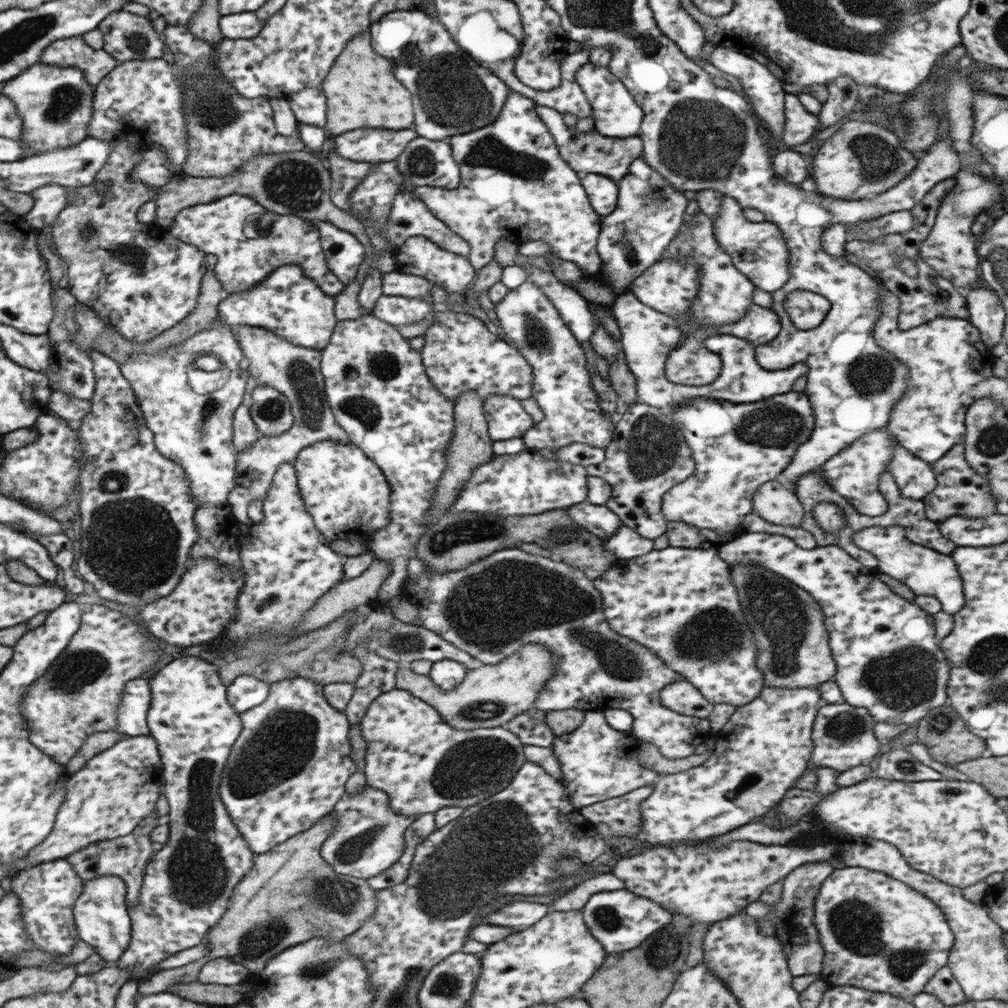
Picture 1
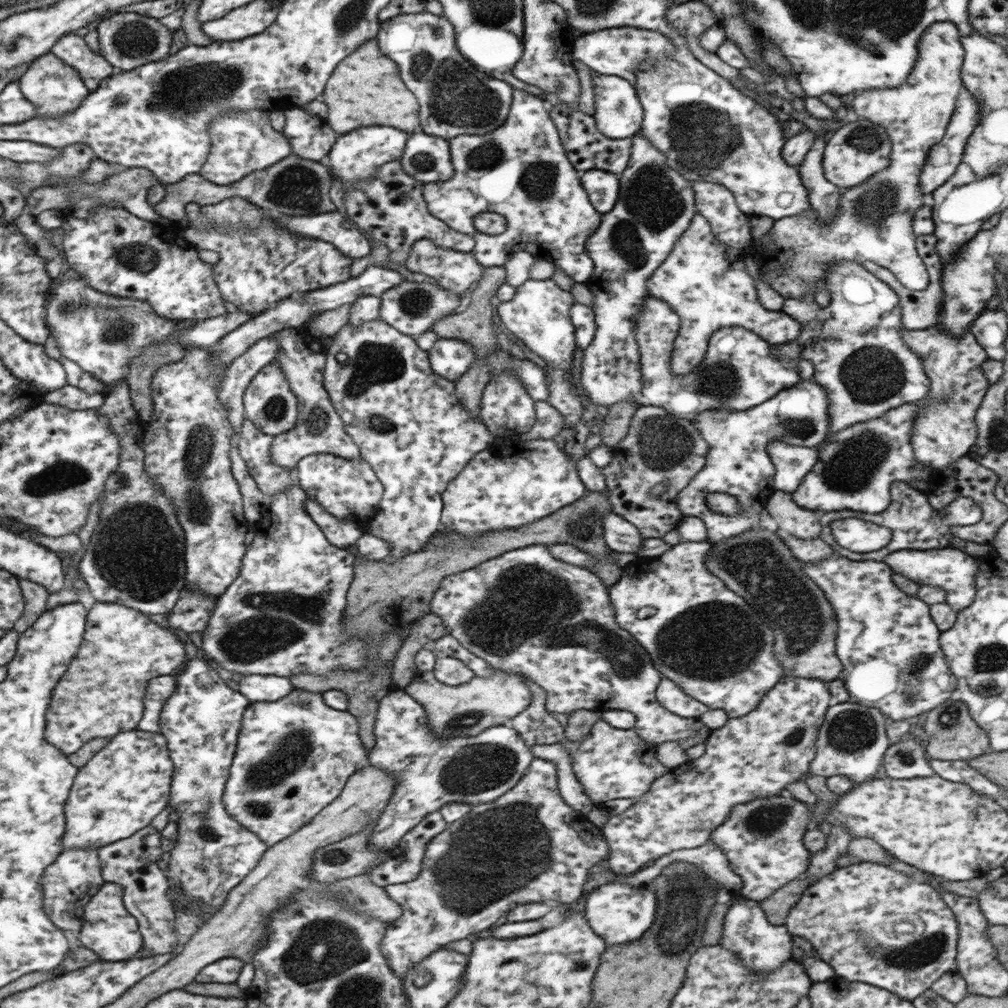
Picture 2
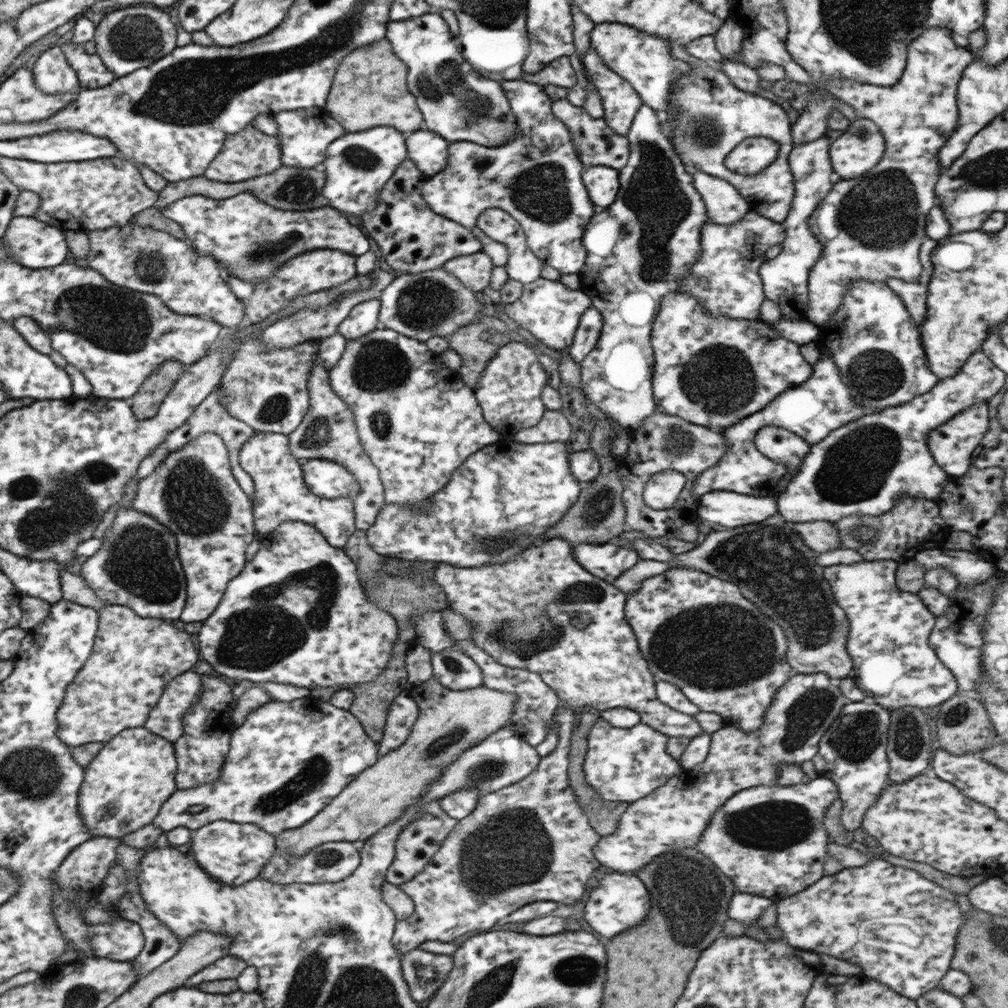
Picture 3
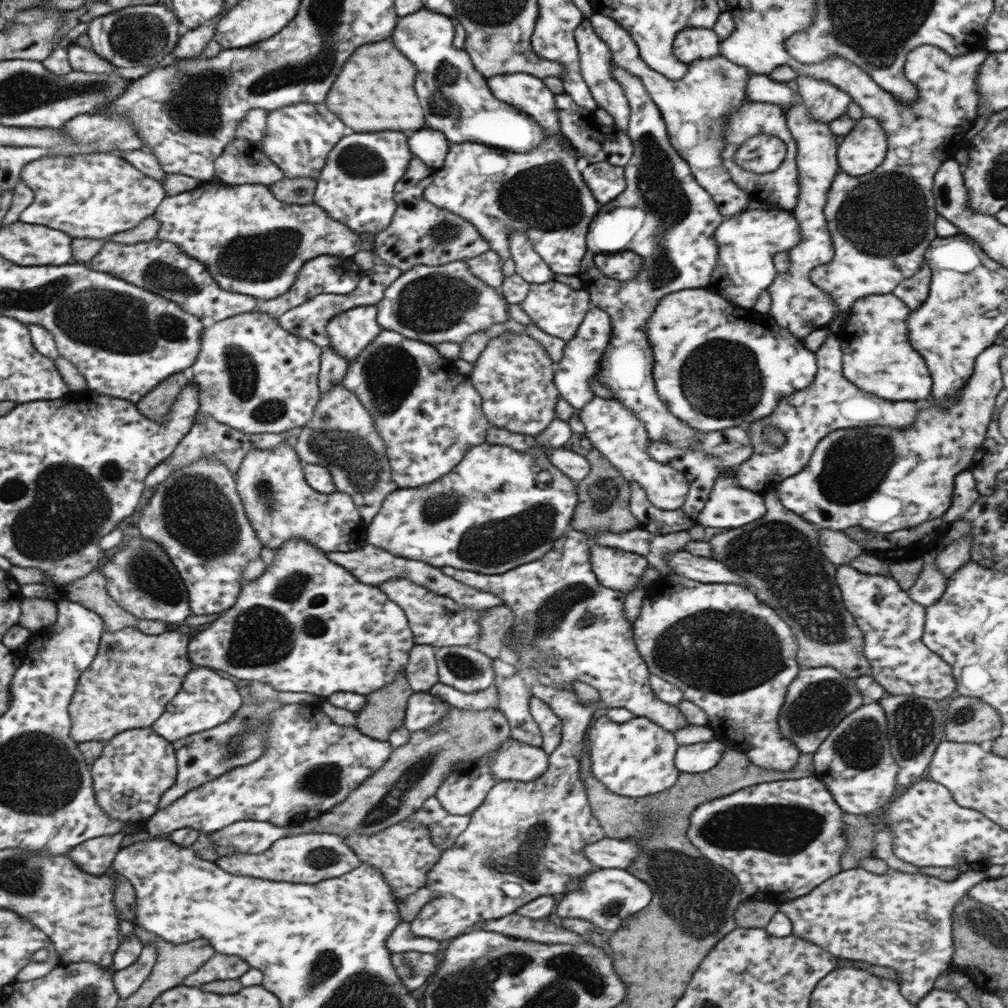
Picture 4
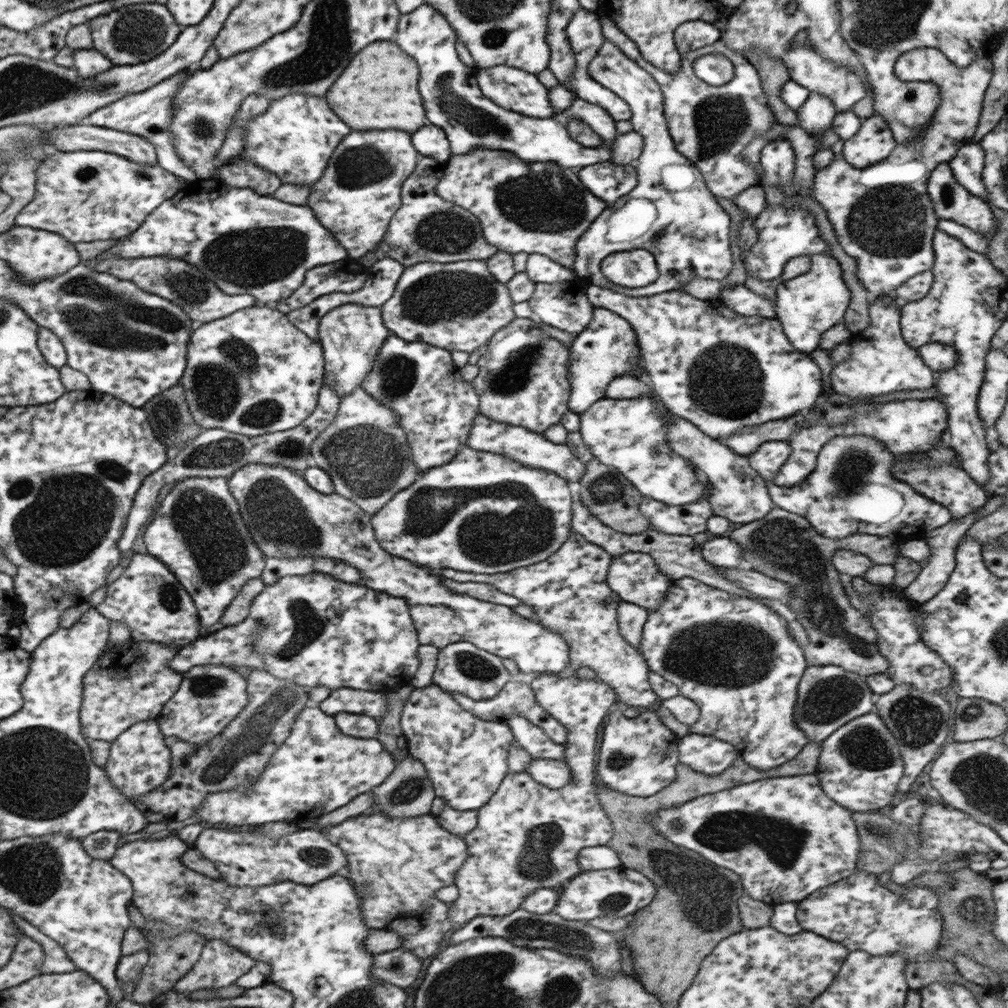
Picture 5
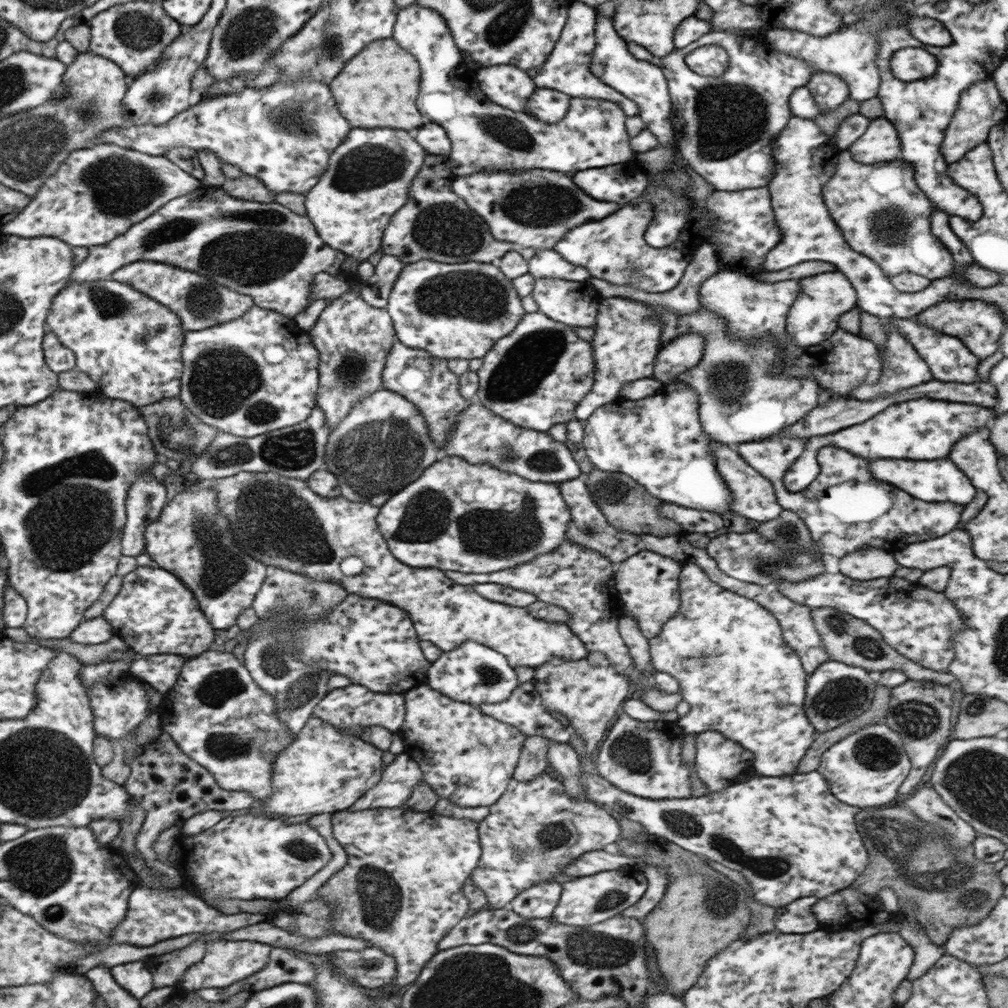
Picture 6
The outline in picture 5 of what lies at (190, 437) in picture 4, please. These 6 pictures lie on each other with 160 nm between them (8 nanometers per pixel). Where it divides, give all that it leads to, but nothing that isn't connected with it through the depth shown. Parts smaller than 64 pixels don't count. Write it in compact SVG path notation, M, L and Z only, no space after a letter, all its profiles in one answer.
M321 383L318 390L318 397L313 412L309 414L301 424L293 428L271 432L258 436L243 436L227 432L222 428L200 429L199 434L185 444L176 456L165 462L159 470L146 476L135 500L132 502L132 509L128 513L127 523L124 525L123 534L117 540L117 549L127 552L131 549L135 536L139 534L139 528L143 524L148 524L155 514L155 504L157 495L172 484L177 483L187 477L229 477L238 468L249 463L269 463L270 465L285 465L287 468L296 470L301 476L306 468L315 466L313 457L309 454L309 447L316 439L317 433L324 431L326 426L333 420L340 398L336 390L327 383Z

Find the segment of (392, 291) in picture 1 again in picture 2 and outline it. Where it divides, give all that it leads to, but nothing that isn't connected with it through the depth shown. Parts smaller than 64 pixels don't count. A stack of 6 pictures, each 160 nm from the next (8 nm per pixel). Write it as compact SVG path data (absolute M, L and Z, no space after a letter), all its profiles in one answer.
M370 264L359 276L349 278L343 283L278 300L269 309L253 315L247 322L221 337L220 342L213 348L214 354L212 355L216 358L220 367L228 366L234 358L243 354L247 348L261 338L289 327L301 329L307 318L310 318L313 313L319 314L319 312L337 308L342 304L352 303L360 296L373 295L379 297L388 288L393 288L404 281L403 276L400 276L396 271Z

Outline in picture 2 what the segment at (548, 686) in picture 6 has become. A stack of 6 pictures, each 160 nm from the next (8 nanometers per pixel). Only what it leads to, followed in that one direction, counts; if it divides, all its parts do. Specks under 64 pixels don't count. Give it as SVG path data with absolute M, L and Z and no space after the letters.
M534 758L521 778L512 786L507 792L498 796L495 800L485 804L475 804L469 809L467 814L464 814L459 820L448 823L447 828L436 834L426 845L422 869L419 874L409 883L390 884L389 886L382 887L387 893L387 896L396 902L401 909L401 914L395 920L388 921L385 927L385 934L378 942L379 950L385 959L385 963L391 969L391 973L395 977L399 977L403 982L403 977L409 973L411 966L421 963L423 959L427 959L432 952L441 948L446 948L447 944L465 938L473 938L478 935L486 934L501 914L505 914L511 906L507 904L521 904L521 902L543 902L543 900L556 900L563 904L573 904L579 901L582 897L582 886L585 882L585 874L591 866L595 865L599 860L603 860L608 856L608 844L604 839L602 832L598 826L585 820L582 814L578 814L572 808L569 808L561 796L559 796L557 783L556 783L556 768L552 762L547 760Z

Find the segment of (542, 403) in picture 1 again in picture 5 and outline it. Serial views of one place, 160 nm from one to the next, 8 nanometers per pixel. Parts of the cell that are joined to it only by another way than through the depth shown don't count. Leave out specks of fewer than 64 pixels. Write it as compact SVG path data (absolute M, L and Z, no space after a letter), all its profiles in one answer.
M576 280L546 284L537 282L527 303L543 324L577 334L591 320L594 309Z

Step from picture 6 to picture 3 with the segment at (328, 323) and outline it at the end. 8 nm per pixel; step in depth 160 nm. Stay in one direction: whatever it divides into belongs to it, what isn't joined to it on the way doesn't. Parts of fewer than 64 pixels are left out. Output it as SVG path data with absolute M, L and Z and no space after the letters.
M378 299L360 302L351 308L349 314L338 324L336 332L345 340L353 340L379 327Z

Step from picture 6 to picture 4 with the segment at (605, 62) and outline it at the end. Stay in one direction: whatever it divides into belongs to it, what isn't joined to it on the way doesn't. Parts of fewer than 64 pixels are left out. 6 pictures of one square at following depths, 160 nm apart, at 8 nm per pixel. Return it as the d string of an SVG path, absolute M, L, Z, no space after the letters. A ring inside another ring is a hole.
M609 62L609 66L611 66L613 80L623 87L624 95L630 108L628 125L624 132L627 134L629 141L631 141L633 152L627 164L623 167L623 176L626 185L623 192L621 192L621 196L617 196L613 202L603 204L598 210L609 212L613 208L631 208L631 206L634 206L644 212L640 229L635 232L629 242L625 242L619 248L620 251L629 250L634 252L644 260L639 265L640 271L637 271L637 274L635 274L637 278L623 280L623 282L621 280L607 278L605 274L601 274L602 272L593 262L593 246L597 246L597 252L603 252L605 254L605 250L599 248L599 244L595 244L593 234L597 238L601 238L601 240L603 240L603 236L599 236L599 232L591 232L593 226L588 226L586 240L589 240L589 244L586 244L586 253L581 259L579 270L575 276L581 281L583 290L589 292L588 297L590 303L595 307L599 307L609 316L612 330L610 332L608 346L605 347L602 357L596 364L596 375L594 379L599 384L608 386L610 398L622 404L623 408L626 408L643 424L650 440L667 441L673 444L674 447L689 447L690 449L694 449L698 445L698 440L694 438L694 429L686 426L675 415L672 415L667 410L666 404L659 400L654 389L652 377L652 366L654 362L645 328L649 316L653 314L657 302L663 296L679 290L703 288L708 284L709 276L713 274L712 270L717 265L718 260L718 244L713 238L713 231L716 230L717 225L724 219L724 216L719 214L716 204L711 200L709 194L695 182L687 163L670 146L665 123L661 118L659 110L657 110L657 107L649 98L648 93L645 92L641 81L637 77L623 71L621 67L613 65L611 62ZM734 467L724 468L709 492L697 523L709 528L740 528L765 515L763 494L741 488L730 476Z

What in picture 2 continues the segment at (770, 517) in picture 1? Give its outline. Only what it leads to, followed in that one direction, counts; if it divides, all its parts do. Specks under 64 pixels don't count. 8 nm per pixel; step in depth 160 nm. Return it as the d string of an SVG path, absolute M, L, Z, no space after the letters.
M774 491L767 498L764 509L771 520L777 523L780 533L801 540L813 540L819 536L821 525L817 516L814 512L805 511L805 508L793 504L789 493Z

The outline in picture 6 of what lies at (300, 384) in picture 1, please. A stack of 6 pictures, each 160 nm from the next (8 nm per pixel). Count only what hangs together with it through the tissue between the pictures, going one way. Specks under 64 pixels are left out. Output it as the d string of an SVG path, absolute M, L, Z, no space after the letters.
M379 389L361 397L329 431L324 446L324 464L325 469L336 476L342 498L351 503L373 504L373 507L379 508L401 488L413 483L424 468L438 460L438 450L430 441L425 421L414 404L396 392Z

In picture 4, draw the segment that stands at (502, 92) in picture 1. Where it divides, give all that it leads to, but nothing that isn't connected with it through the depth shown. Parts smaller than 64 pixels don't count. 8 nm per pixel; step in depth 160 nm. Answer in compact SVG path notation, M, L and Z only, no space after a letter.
M421 8L408 16L399 17L390 38L397 48L419 72L415 76L415 94L423 108L425 126L445 134L449 144L476 143L484 148L505 148L511 152L527 152L541 146L545 138L542 128L529 115L497 100L489 90L485 78L474 70L468 54L452 46L454 29L449 17Z

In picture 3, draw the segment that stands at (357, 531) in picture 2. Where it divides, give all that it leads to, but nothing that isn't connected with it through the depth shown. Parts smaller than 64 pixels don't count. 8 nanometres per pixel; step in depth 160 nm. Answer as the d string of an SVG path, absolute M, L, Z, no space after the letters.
M254 431L238 450L238 463L253 482L250 501L254 530L262 540L285 522L303 522L316 528L331 548L344 548L348 536L356 529L351 499L321 499L309 492L302 478L301 460L289 452L287 435Z

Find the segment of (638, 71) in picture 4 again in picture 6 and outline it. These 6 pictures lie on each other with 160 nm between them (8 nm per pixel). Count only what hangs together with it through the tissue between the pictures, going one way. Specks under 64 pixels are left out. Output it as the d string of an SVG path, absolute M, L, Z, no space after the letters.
M715 31L709 34L709 38L711 38L711 36L713 36L713 45L722 47L728 54L727 69L723 72L723 74L721 74L721 76L715 78L701 77L693 73L691 70L689 70L689 68L685 67L684 62L684 56L687 56L687 54L689 54L692 50L699 48L701 44L711 44L711 42L707 42L707 36L701 36L701 40L697 40L697 44L693 42L684 48L673 49L667 56L659 59L656 56L653 56L649 51L645 50L645 48L637 46L637 44L633 44L631 42L626 42L626 44L627 50L629 51L629 54L633 56L633 58L657 65L660 68L662 76L665 78L666 87L672 106L669 113L669 120L673 132L673 146L676 148L677 153L686 162L686 164L691 167L691 170L701 176L701 178L703 178L707 184L710 184L714 190L733 192L748 188L765 187L766 184L770 182L770 178L773 176L773 159L771 156L771 146L773 146L773 140L775 140L775 136L781 132L780 130L786 126L787 121L791 118L788 98L790 97L791 91L794 88L806 86L809 78L814 74L813 69L811 69L811 67L807 67L807 65L805 65L805 63L798 58L793 58L790 56L790 54L783 54L782 52L777 52L776 50L771 49L771 46L764 41L760 41L760 38L756 38L755 35L751 35L749 37L739 37L739 35L733 35L730 32Z

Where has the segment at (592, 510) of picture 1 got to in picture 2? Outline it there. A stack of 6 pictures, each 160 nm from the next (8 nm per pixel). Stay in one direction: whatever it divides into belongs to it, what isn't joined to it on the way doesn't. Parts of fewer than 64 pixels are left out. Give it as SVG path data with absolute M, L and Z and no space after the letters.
M615 514L601 518L602 539L610 552L637 554L641 550L642 536L637 529Z

